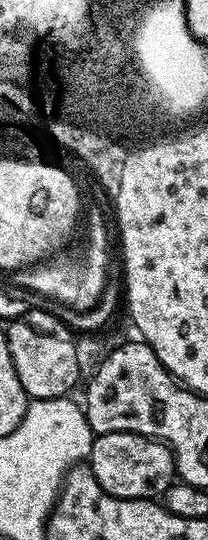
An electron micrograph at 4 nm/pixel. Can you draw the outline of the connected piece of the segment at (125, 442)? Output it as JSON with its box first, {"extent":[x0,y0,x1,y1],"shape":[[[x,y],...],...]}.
{"extent":[86,433,177,499],"shape":[[[137,433],[99,434],[93,440],[92,452],[86,461],[102,491],[122,499],[159,498],[177,480],[172,450],[155,437],[143,437]]]}

